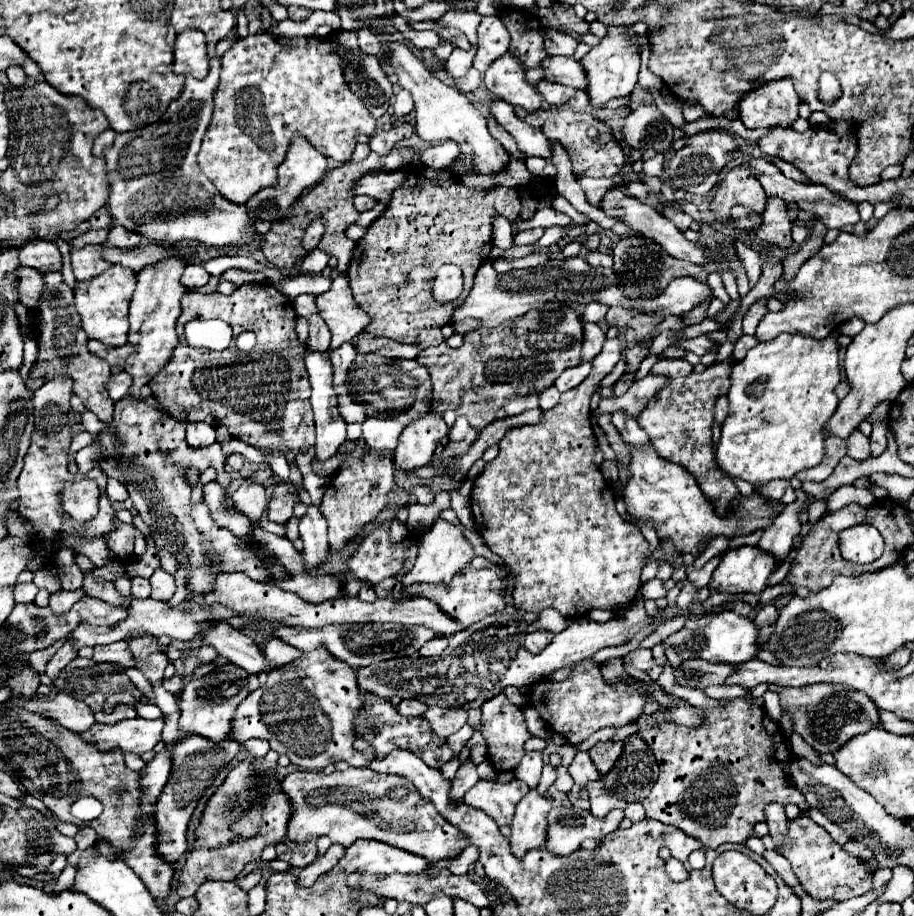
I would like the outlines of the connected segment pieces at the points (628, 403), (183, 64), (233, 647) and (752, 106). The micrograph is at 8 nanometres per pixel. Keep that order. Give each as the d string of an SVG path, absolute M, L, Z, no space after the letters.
M648 374L646 378L636 380L624 396L602 398L594 418L598 418L602 412L618 412L618 410L626 412L632 418L638 418L640 412L646 408L646 404L660 392L660 388L664 388L664 384L668 384L668 378Z
M184 28L176 34L174 44L174 72L190 74L198 80L208 76L208 56L204 34L198 28Z
M218 624L204 630L202 640L208 646L214 646L220 656L228 658L232 664L244 668L248 674L260 674L270 672L276 668L282 668L274 662L268 662L260 650L260 646L246 636L244 632L232 632L228 624Z
M776 80L762 84L740 100L740 120L746 128L790 128L798 120L800 98L792 88L792 80Z

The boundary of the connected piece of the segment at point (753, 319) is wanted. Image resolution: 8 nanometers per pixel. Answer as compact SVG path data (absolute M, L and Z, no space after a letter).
M760 298L758 302L754 302L748 312L744 314L744 334L754 334L756 332L756 326L760 324L760 320L764 318L764 314L768 312L766 308L766 298Z

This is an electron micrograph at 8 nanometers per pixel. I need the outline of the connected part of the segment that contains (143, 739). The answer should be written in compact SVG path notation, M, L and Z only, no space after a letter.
M122 720L116 722L114 726L104 726L104 724L94 724L88 732L82 732L80 736L96 744L100 752L110 752L110 750L122 750L122 752L134 752L134 754L144 754L152 750L162 736L162 726L164 720Z

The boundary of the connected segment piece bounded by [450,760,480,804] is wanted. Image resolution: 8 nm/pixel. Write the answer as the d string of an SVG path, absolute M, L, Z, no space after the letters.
M472 760L464 762L458 772L456 772L456 778L452 780L452 788L450 788L450 802L452 804L460 804L464 794L478 782L478 774L476 774L476 766L472 764Z

